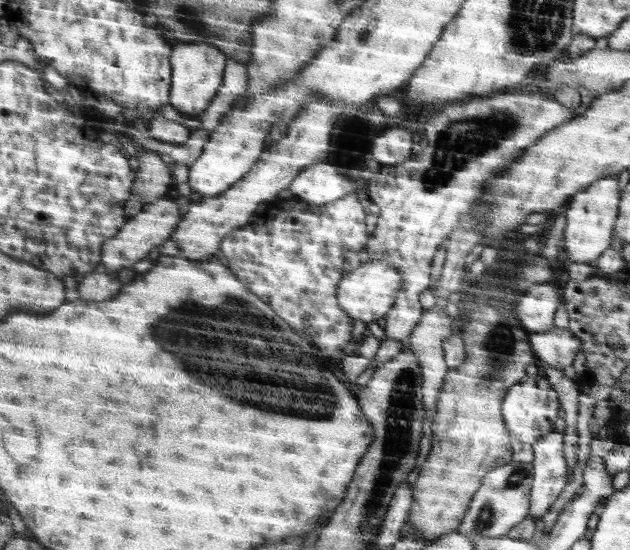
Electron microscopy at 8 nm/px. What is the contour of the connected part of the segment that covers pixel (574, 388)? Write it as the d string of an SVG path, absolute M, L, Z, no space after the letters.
M540 362L537 371L544 374L560 395L562 408L566 412L566 429L564 429L565 458L568 459L569 477L572 477L574 466L578 462L578 429L577 419L580 413L581 389L578 381L568 379L560 366L548 362Z

